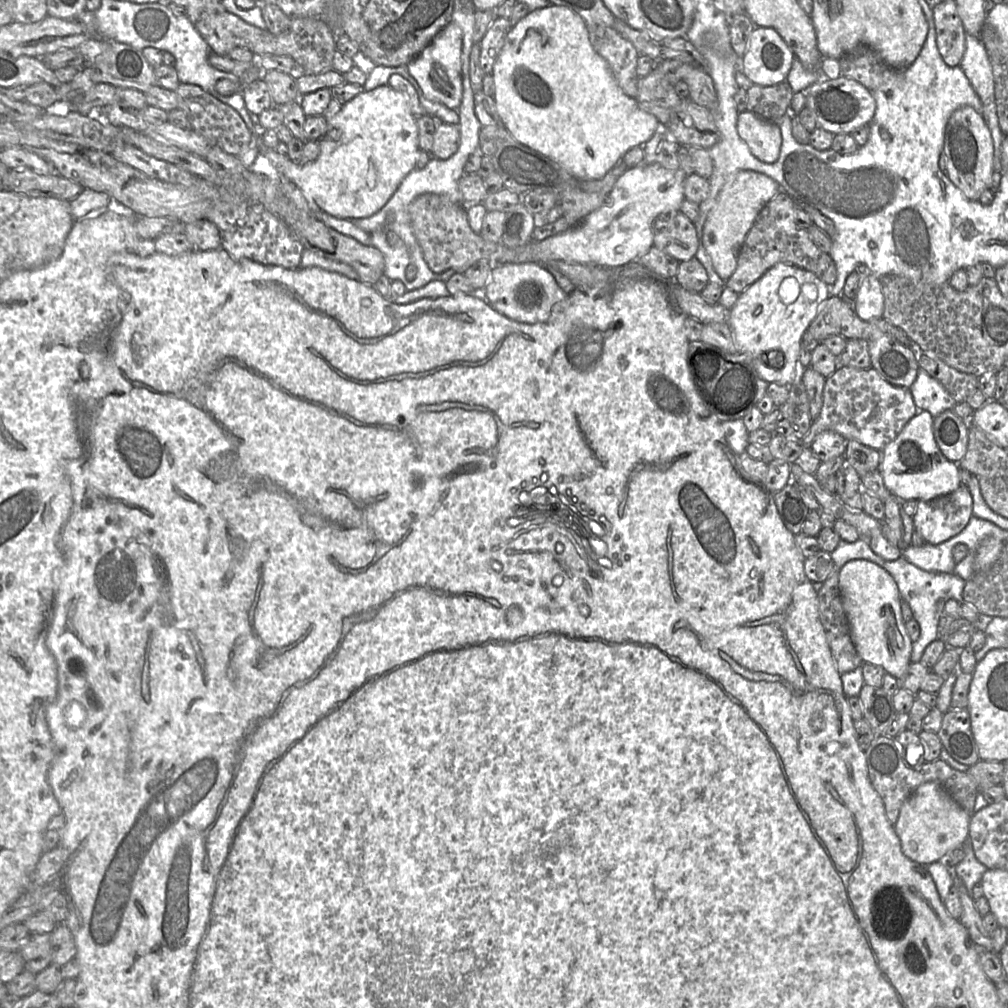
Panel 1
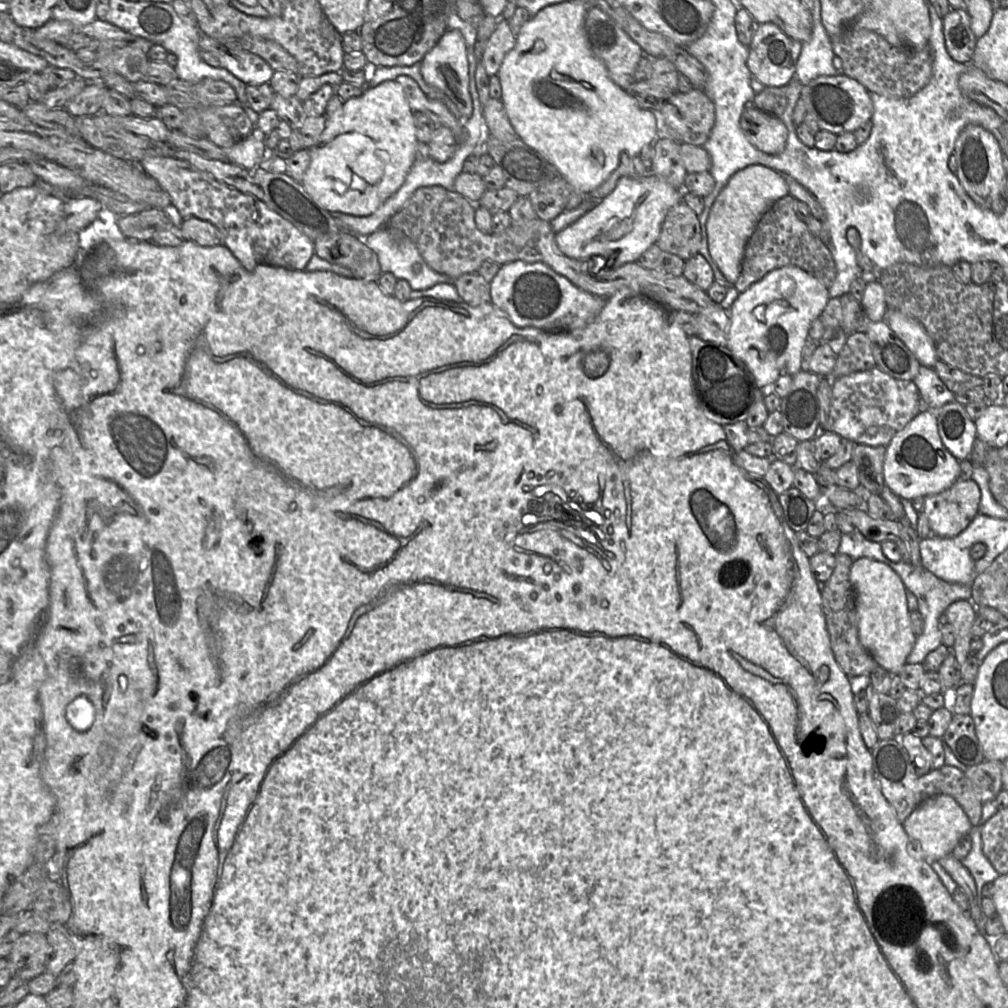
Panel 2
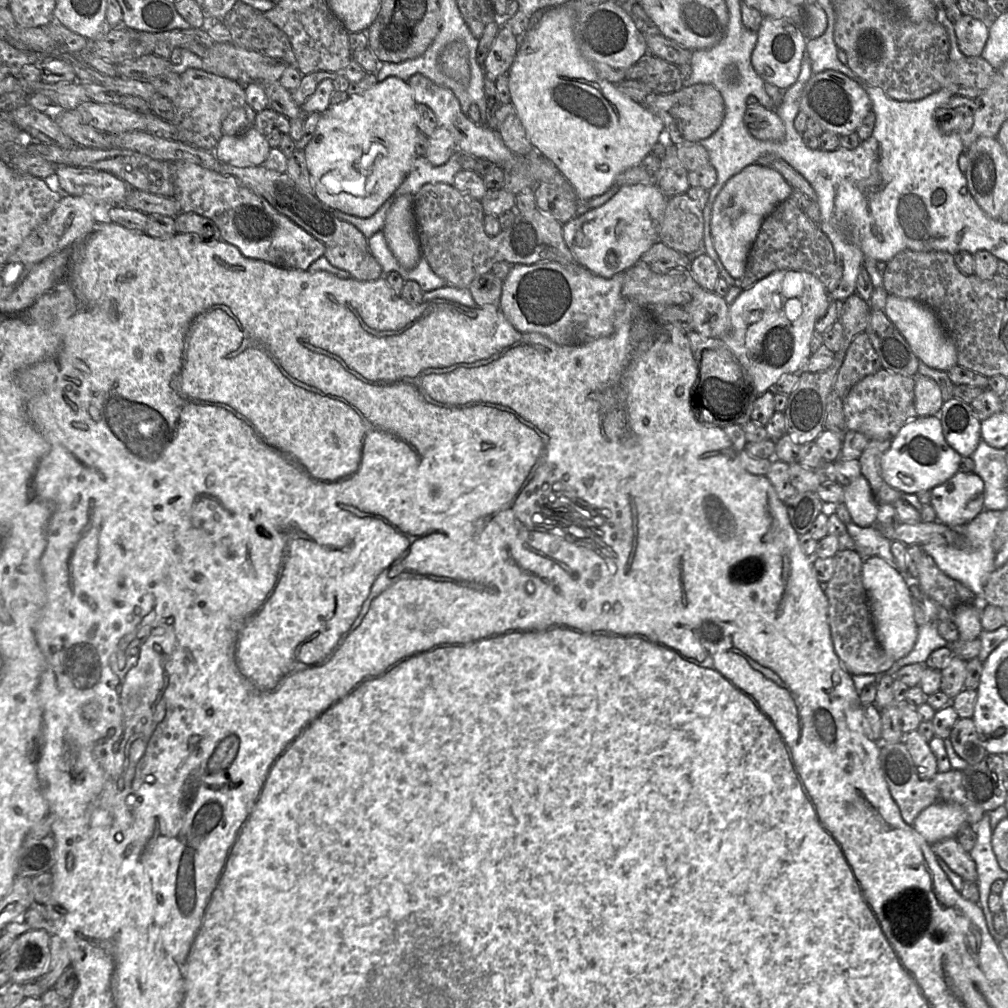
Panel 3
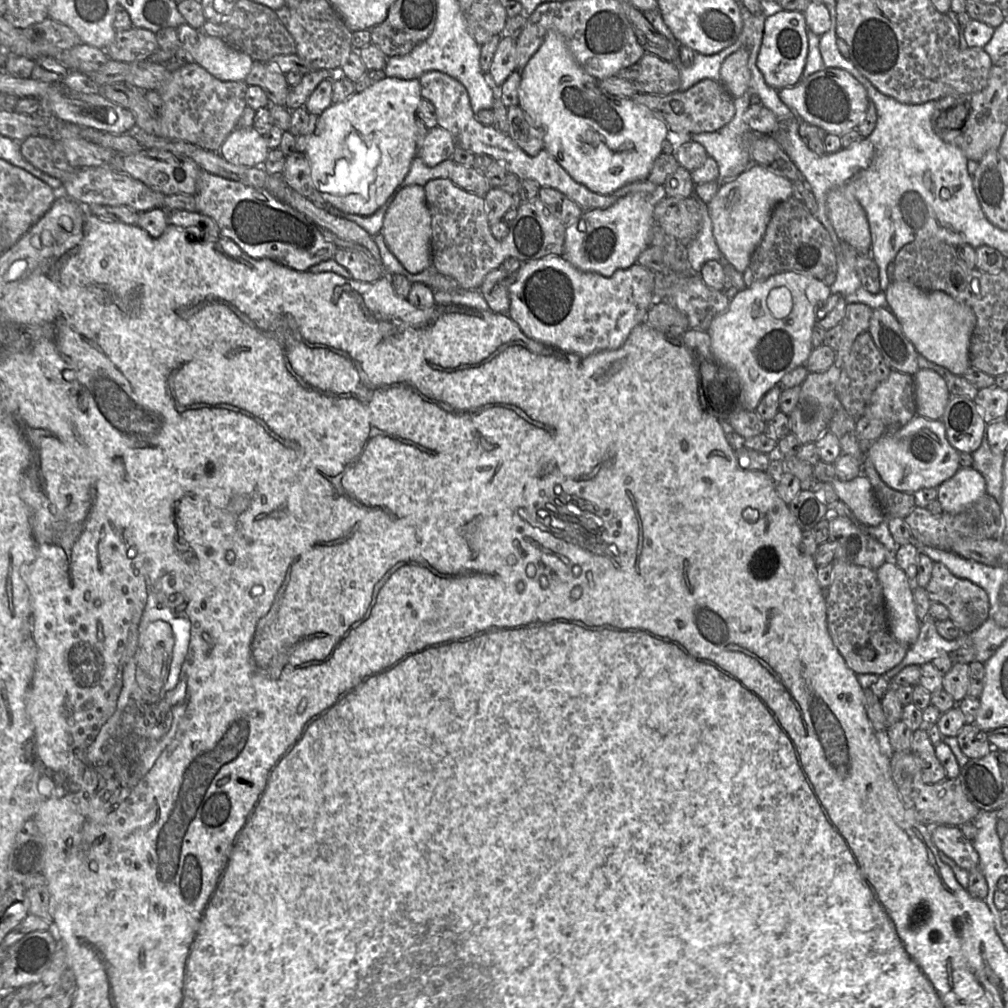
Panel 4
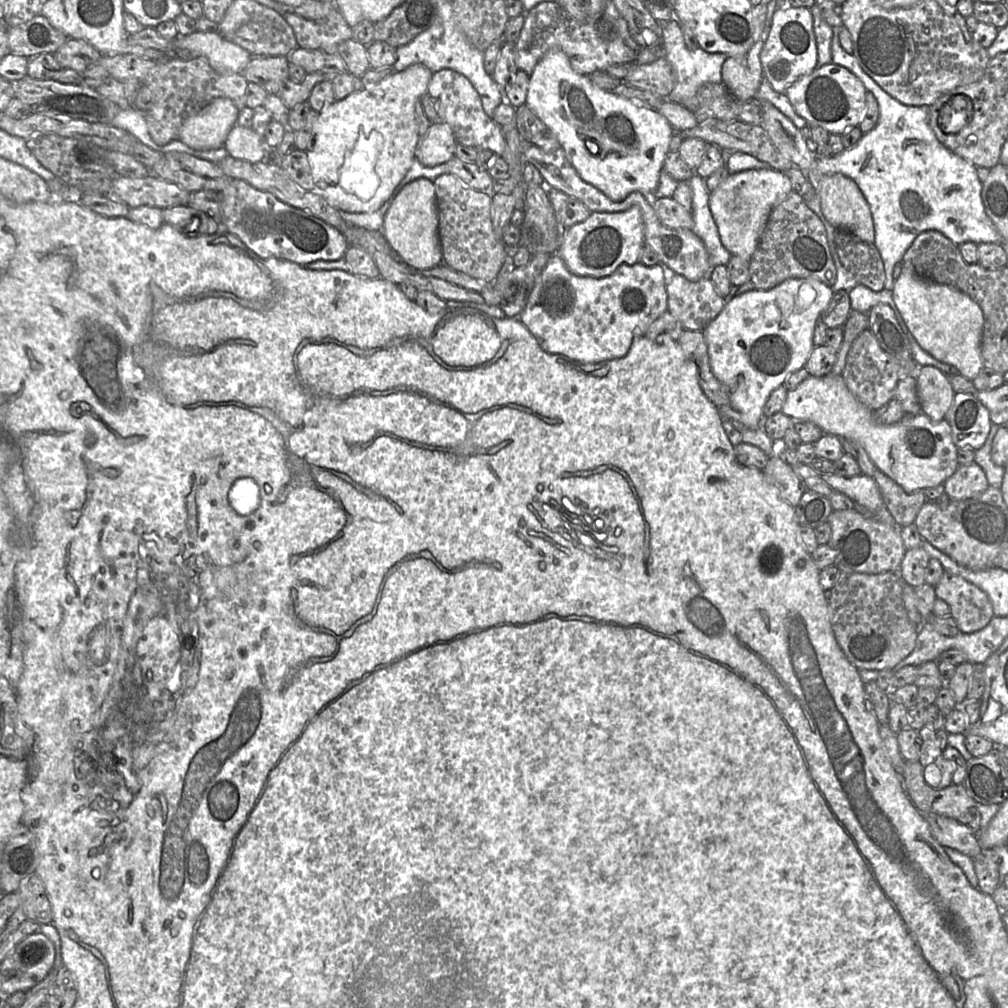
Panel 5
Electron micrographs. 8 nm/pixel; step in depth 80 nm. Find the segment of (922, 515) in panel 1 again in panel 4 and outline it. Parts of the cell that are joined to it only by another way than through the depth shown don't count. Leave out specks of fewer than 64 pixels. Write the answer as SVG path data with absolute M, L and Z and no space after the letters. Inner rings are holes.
M960 467L957 472L938 487L937 500L943 512L960 513L986 494L983 475L971 467Z

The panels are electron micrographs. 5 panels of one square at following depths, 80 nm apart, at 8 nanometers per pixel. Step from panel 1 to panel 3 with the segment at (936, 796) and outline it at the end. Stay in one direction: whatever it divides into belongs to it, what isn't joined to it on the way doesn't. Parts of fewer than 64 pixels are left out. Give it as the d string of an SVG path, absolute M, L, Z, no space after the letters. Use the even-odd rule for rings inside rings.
M938 802L921 811L912 826L932 845L956 837L958 831L967 824L967 814L961 805Z

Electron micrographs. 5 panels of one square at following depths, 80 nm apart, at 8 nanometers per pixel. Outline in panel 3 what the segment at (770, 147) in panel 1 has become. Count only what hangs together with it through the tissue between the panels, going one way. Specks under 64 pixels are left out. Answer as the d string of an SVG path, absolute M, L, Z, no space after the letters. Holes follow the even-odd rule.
M760 104L748 106L744 114L744 124L748 132L762 141L781 141L785 136L785 127L774 109Z

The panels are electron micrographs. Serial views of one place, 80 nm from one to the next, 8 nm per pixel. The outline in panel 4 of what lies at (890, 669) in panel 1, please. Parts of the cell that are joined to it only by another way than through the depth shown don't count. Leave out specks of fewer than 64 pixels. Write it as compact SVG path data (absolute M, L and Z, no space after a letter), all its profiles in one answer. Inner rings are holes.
M885 562L876 569L876 575L882 586L891 634L901 643L914 644L921 625L913 598L916 587L895 562Z

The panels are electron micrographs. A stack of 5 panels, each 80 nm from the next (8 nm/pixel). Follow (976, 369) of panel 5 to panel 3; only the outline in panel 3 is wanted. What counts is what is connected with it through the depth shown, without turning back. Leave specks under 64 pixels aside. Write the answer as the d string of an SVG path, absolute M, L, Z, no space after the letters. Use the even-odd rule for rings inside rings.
M887 295L884 312L906 339L919 361L941 371L948 371L957 365L956 346L931 308L912 299Z

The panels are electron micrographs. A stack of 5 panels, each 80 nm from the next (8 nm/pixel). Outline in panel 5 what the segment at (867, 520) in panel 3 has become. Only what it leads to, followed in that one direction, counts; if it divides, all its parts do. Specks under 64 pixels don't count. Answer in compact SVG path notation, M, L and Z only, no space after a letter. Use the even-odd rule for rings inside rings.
M861 473L854 477L843 477L837 474L821 475L821 477L833 491L845 494L855 503L869 510L877 510L885 505L872 476Z

